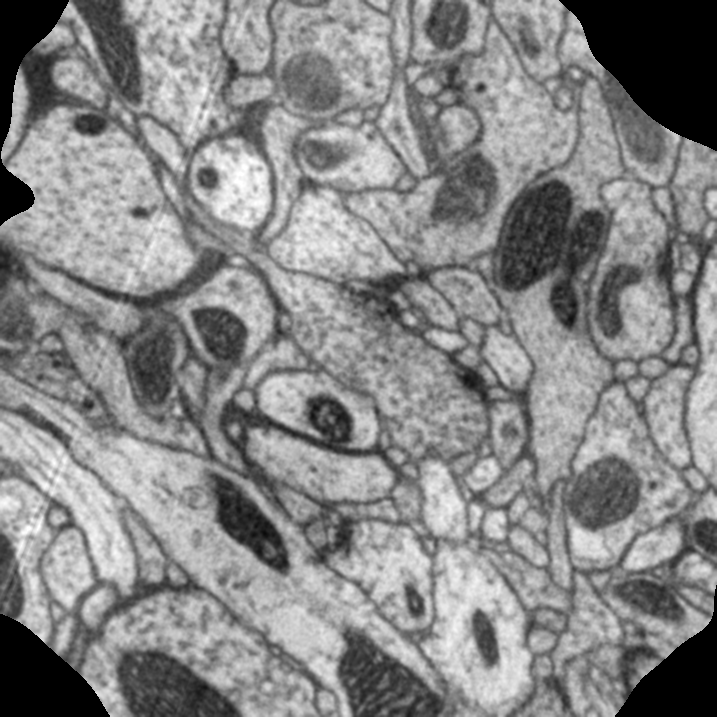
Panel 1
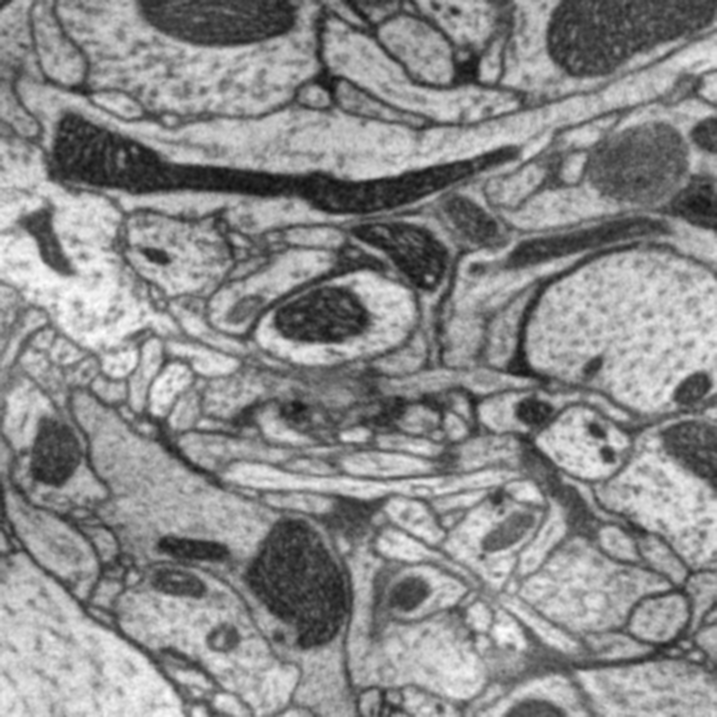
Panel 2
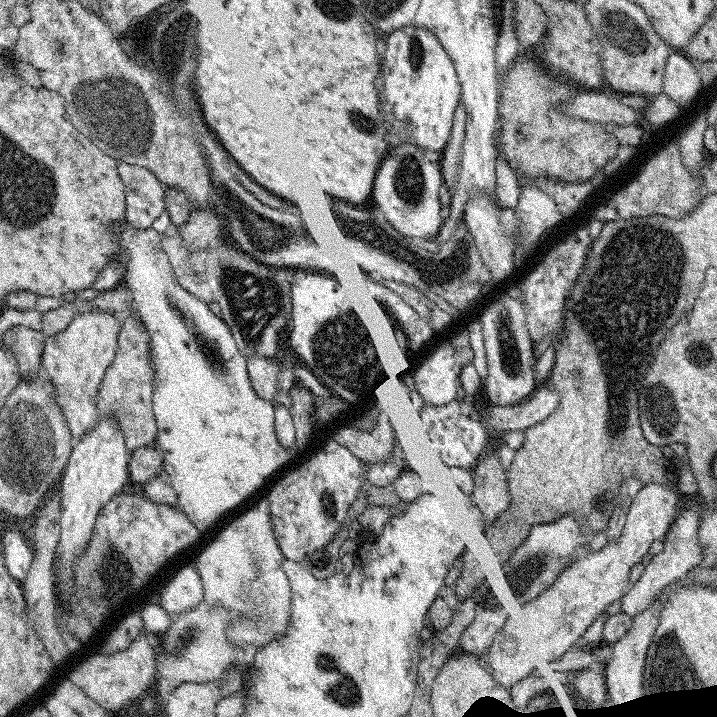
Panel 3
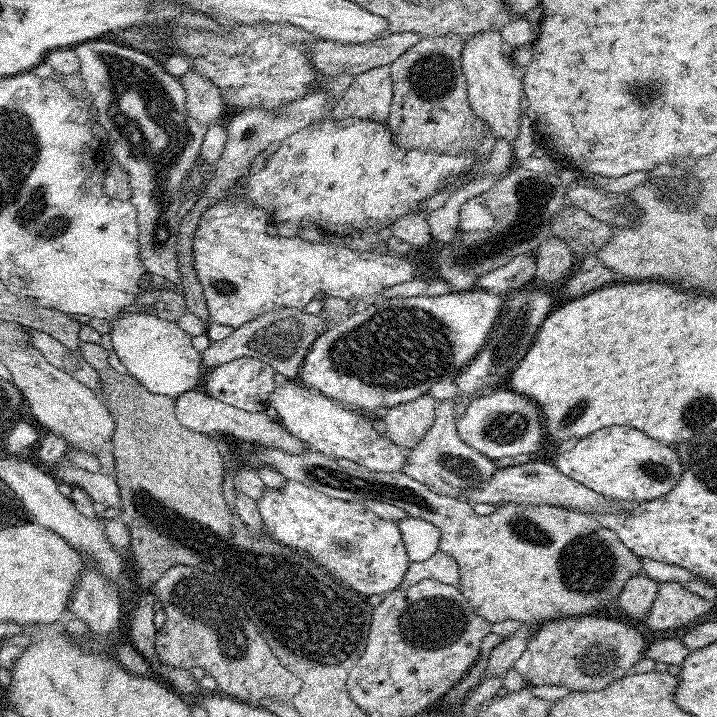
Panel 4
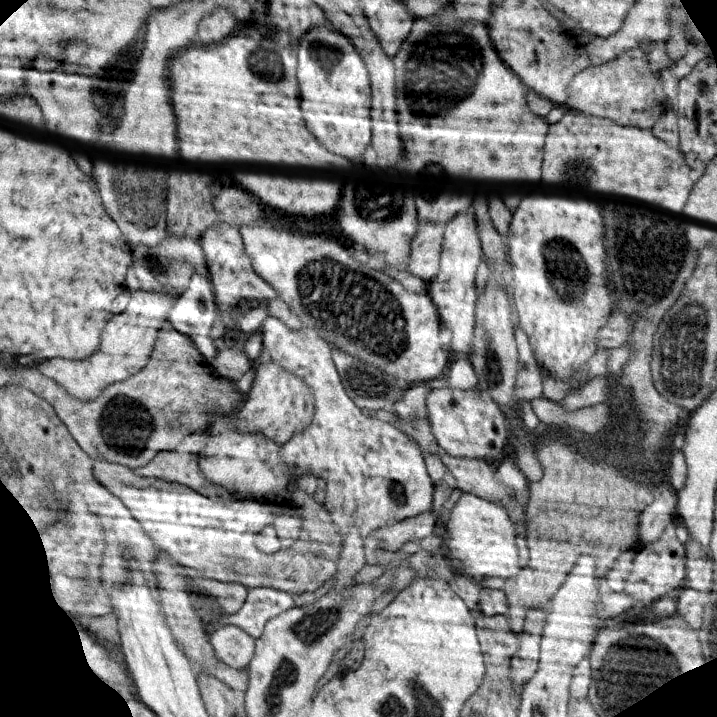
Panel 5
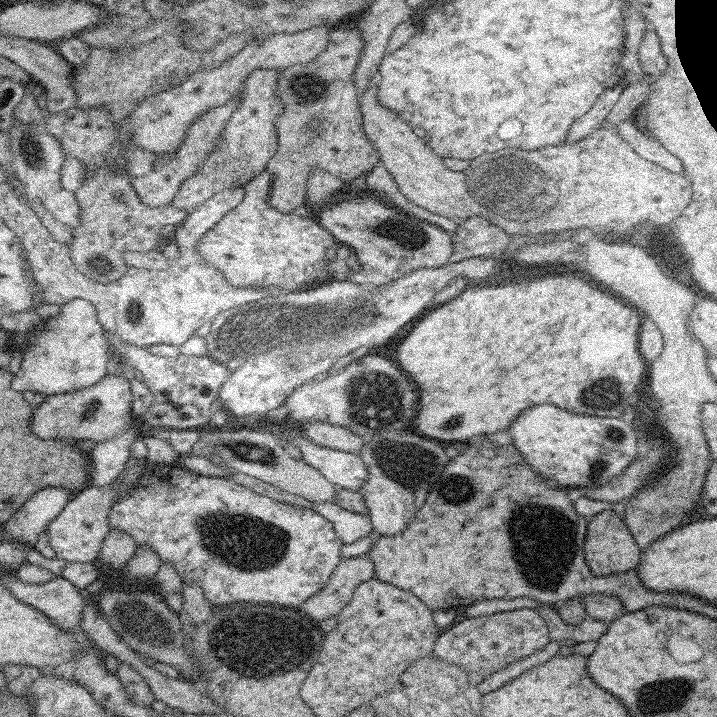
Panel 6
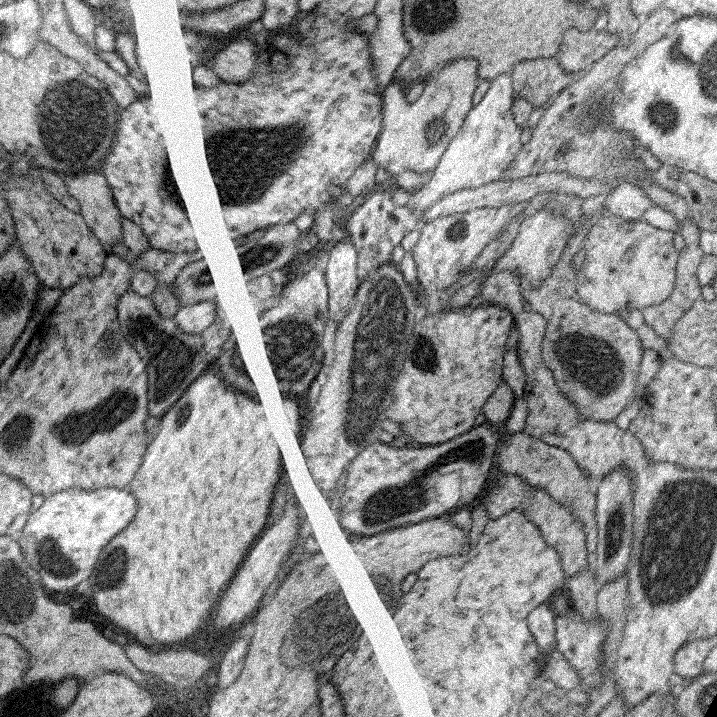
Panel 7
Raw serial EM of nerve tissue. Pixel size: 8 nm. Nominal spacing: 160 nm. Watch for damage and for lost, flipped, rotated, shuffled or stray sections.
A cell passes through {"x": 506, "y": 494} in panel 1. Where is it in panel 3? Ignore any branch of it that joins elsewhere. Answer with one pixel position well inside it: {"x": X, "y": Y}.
{"x": 409, "y": 483}

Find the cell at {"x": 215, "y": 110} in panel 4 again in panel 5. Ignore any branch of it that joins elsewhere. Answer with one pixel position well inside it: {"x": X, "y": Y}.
{"x": 231, "y": 644}

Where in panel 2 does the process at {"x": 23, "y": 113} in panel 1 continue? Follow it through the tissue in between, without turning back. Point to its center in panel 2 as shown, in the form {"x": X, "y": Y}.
{"x": 487, "y": 279}

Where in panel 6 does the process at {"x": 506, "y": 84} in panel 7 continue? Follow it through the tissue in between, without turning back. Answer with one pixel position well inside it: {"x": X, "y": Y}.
{"x": 70, "y": 353}

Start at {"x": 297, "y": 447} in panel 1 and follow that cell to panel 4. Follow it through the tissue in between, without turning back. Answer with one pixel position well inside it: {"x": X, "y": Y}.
{"x": 282, "y": 338}

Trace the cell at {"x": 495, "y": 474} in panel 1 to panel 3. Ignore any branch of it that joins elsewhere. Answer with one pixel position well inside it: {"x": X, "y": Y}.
{"x": 453, "y": 433}

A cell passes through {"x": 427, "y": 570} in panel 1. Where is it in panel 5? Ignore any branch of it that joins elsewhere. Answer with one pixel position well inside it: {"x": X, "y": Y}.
{"x": 374, "y": 473}

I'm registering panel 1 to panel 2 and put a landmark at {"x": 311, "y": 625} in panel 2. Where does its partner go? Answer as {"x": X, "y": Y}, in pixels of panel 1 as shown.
{"x": 561, "y": 210}

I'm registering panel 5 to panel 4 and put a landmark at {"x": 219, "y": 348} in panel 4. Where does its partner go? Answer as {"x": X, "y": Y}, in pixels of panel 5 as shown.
{"x": 451, "y": 470}

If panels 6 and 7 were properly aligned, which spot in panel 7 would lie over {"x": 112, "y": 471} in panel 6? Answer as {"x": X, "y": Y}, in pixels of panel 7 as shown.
{"x": 367, "y": 117}

